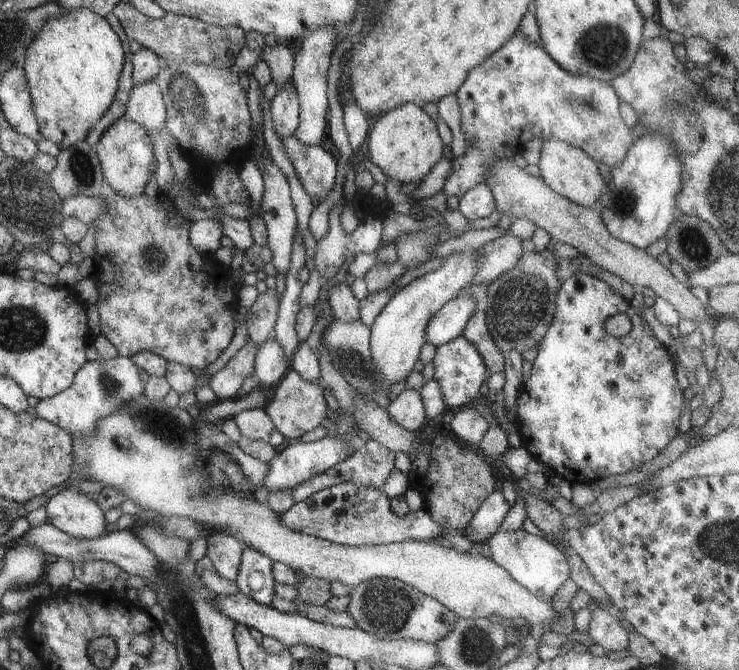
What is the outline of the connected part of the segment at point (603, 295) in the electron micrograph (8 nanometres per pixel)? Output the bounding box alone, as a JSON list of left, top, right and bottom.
[516,273,688,485]

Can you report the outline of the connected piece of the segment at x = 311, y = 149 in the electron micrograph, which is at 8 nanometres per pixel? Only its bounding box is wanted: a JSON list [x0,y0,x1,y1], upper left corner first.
[281,136,336,204]

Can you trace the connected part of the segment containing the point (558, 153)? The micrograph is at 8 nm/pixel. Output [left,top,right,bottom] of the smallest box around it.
[537,139,606,207]

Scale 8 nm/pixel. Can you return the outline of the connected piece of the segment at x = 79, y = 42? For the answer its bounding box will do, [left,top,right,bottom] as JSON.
[22,8,124,149]

